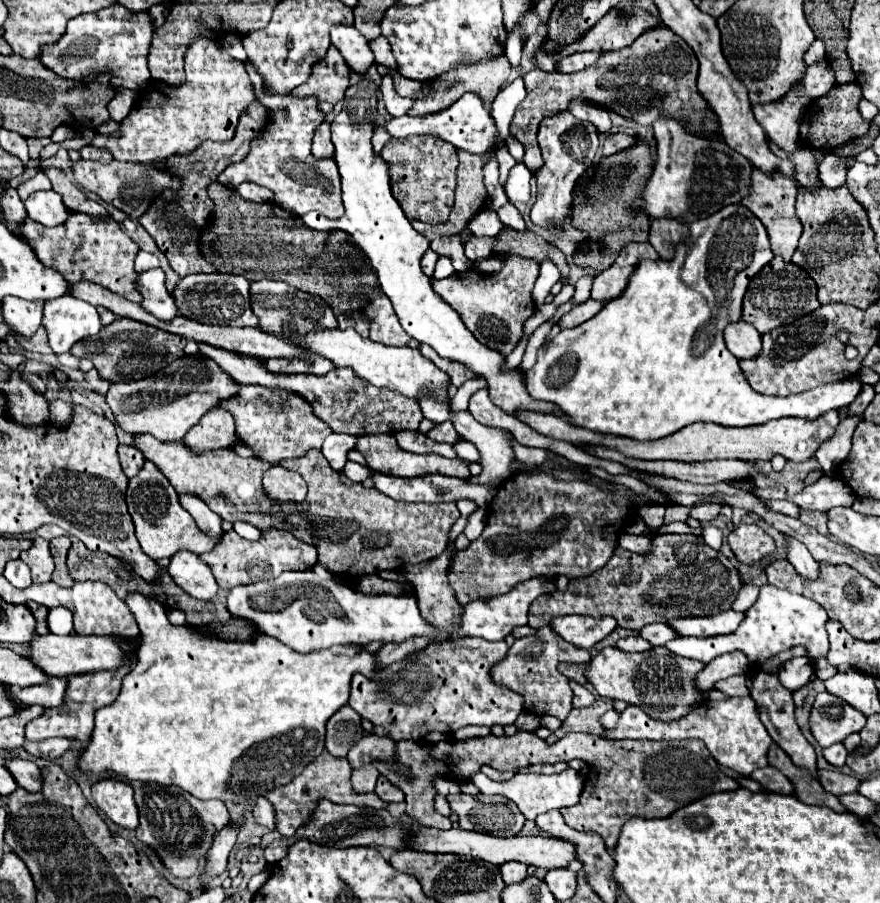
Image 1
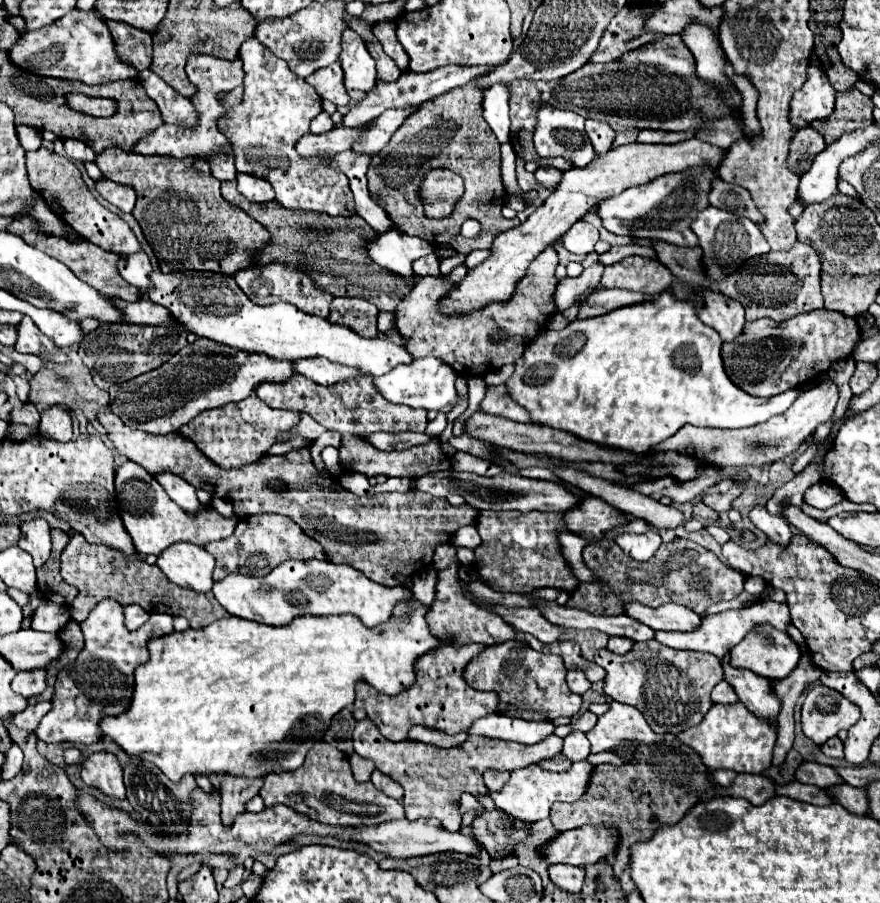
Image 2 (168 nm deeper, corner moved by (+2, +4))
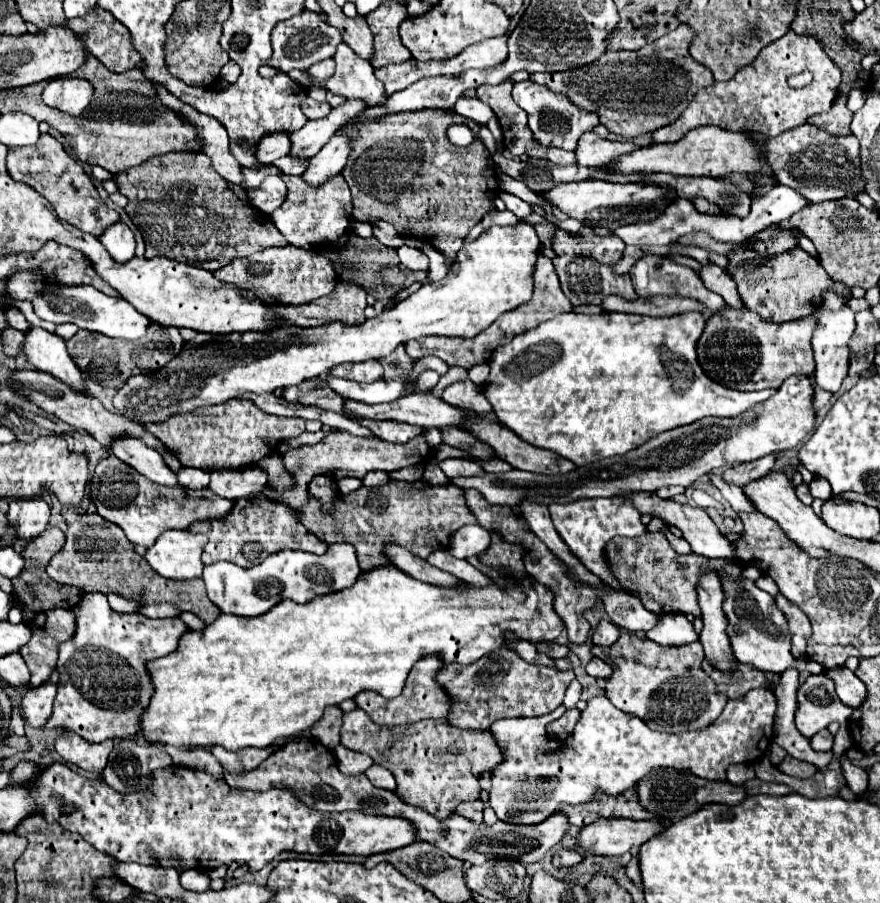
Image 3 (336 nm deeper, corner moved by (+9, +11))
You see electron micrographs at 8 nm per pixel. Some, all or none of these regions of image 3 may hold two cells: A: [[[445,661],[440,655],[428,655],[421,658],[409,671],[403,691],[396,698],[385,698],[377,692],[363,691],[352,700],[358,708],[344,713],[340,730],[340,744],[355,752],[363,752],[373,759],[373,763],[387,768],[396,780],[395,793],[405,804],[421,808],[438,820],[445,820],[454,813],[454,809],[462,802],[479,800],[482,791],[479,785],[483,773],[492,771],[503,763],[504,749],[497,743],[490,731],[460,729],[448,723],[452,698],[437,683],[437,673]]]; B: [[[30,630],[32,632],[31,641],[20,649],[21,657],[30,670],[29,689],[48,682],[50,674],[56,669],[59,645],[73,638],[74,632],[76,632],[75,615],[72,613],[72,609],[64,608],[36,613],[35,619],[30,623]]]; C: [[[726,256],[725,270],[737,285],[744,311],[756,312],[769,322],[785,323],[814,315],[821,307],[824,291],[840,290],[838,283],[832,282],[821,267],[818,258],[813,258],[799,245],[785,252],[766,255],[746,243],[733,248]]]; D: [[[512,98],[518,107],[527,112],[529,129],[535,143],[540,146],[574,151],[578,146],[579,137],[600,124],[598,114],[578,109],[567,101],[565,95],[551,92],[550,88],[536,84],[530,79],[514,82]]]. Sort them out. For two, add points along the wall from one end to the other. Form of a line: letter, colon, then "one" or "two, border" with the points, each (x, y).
A: two, border (358, 708), (374, 723), (382, 726), (401, 725), (423, 719), (439, 720), (447, 723)
B: one
C: one
D: one

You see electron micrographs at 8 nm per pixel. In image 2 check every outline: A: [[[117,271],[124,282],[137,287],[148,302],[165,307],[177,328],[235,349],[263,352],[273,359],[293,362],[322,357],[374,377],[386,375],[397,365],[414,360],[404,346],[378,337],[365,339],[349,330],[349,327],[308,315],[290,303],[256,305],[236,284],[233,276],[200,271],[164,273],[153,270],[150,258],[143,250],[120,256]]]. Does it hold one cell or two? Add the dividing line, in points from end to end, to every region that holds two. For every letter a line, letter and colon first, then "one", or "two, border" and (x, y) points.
A: two, border (153, 270), (148, 275), (148, 280), (152, 286), (142, 293)

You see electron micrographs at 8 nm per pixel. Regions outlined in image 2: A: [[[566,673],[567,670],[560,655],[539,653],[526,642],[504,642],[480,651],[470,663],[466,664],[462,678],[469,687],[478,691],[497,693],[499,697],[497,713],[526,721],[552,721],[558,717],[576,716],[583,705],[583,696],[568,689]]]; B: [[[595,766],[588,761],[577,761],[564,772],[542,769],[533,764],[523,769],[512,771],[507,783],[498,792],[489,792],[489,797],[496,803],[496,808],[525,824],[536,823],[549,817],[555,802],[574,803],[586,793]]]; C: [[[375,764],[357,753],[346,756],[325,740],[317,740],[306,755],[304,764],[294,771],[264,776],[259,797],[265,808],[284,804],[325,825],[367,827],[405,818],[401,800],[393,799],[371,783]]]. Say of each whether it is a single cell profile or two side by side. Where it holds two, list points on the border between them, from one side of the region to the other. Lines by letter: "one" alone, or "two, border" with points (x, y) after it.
A: one
B: one
C: two, border (348, 756), (347, 761), (351, 774), (359, 781), (370, 781)

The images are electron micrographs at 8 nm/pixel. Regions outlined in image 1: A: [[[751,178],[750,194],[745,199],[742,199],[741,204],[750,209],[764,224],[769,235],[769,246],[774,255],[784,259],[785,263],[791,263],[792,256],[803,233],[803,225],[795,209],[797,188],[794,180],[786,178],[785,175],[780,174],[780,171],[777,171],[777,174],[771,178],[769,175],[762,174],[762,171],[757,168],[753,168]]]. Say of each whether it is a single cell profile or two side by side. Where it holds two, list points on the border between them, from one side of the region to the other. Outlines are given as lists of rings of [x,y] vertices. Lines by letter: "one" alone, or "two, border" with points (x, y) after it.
A: one

